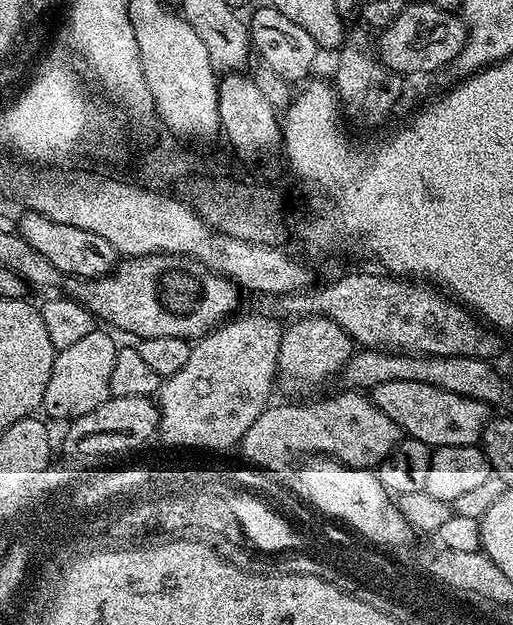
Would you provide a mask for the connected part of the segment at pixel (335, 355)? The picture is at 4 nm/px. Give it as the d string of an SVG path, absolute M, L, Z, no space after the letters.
M311 314L309 318L289 321L283 327L277 356L279 381L284 381L292 390L312 390L315 386L322 385L327 378L339 375L348 365L353 353L351 336L323 314Z

